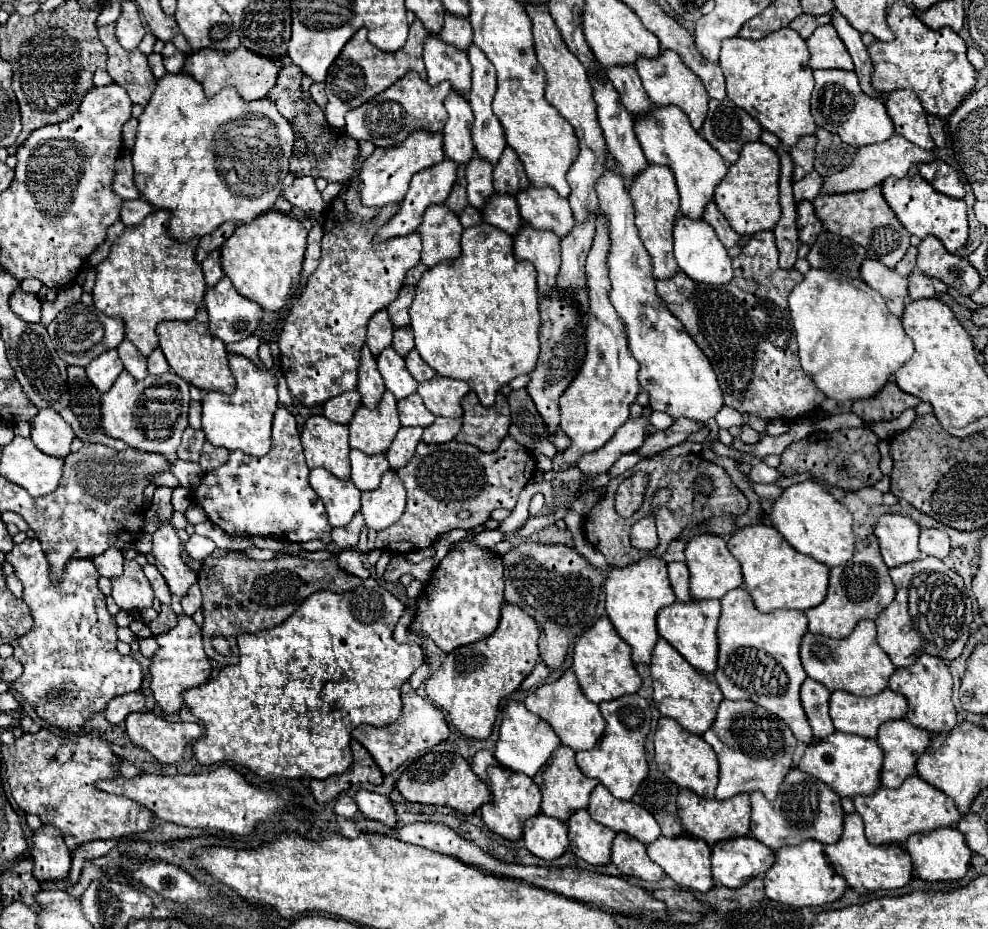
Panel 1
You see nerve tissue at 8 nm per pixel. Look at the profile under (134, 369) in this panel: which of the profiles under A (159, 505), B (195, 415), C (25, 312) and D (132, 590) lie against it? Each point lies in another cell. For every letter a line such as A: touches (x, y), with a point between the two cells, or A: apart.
A: apart
B: apart
C: apart
D: apart

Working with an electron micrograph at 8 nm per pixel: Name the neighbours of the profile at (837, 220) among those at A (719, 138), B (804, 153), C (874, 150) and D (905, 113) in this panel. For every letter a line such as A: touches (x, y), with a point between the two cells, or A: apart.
A: apart
B: apart
C: touches (851, 191)
D: apart

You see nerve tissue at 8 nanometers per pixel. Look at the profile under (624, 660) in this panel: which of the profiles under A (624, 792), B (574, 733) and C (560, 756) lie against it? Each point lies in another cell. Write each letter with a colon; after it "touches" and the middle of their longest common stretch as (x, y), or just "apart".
A: touches (617, 697)
B: touches (581, 688)
C: apart

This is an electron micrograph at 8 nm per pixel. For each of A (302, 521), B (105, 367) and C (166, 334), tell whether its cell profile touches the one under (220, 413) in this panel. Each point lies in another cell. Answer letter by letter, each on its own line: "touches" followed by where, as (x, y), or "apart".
A: touches (270, 441)
B: apart
C: touches (234, 379)

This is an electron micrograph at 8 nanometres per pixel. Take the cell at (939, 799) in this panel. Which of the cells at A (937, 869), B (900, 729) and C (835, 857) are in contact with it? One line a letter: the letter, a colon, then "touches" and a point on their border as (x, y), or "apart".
A: touches (930, 830)
B: touches (899, 785)
C: touches (867, 839)

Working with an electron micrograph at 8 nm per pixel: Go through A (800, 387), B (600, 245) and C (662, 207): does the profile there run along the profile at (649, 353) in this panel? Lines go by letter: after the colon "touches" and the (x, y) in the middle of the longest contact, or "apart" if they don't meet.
A: touches (692, 339)
B: touches (613, 306)
C: touches (639, 234)

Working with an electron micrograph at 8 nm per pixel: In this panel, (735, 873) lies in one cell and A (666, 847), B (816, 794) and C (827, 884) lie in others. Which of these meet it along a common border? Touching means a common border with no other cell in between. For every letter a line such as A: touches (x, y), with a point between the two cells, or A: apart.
A: touches (710, 865)
B: touches (762, 842)
C: touches (770, 866)

